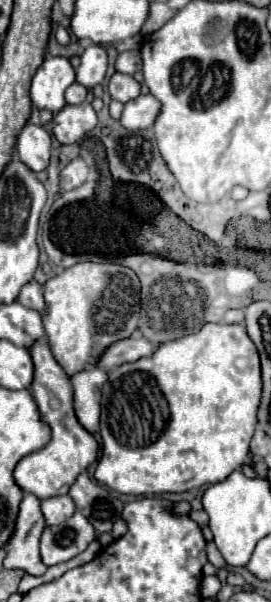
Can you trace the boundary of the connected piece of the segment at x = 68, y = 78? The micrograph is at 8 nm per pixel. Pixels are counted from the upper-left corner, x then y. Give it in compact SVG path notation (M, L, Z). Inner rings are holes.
M47 56L31 82L33 106L57 114L65 106L65 90L73 82L75 82L75 70L67 58Z

